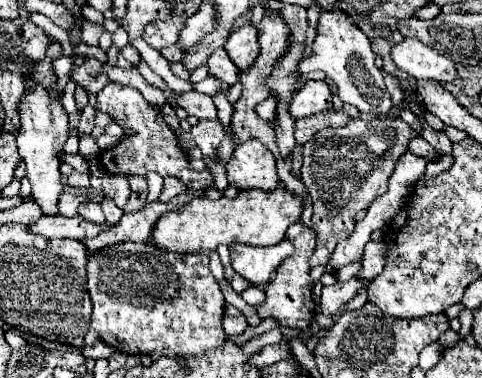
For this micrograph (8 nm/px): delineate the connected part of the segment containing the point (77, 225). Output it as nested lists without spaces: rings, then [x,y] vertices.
[[[80,215],[74,217],[40,217],[38,223],[32,223],[26,227],[28,231],[36,235],[44,235],[47,238],[82,239],[82,237],[94,237],[100,233],[100,229],[108,229],[108,225],[94,225],[84,221]]]

